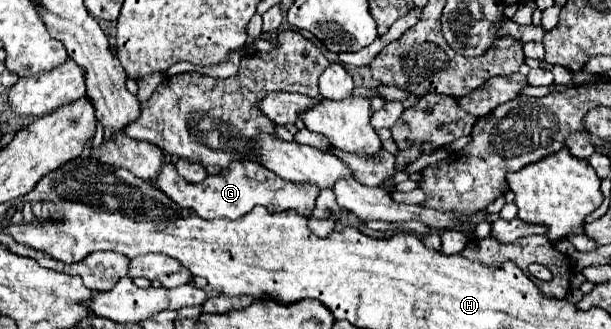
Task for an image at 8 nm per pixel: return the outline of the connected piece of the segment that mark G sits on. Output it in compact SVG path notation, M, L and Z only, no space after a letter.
M163 161L157 177L153 179L153 185L161 189L179 207L193 209L201 219L215 219L215 217L239 219L257 205L263 205L269 211L291 211L293 209L299 215L307 217L315 209L320 193L320 189L311 183L305 183L305 185L289 183L285 179L279 179L273 171L267 171L265 167L259 167L257 163L247 163L247 161L233 161L229 169L217 175L207 175L201 183L185 181L177 173L173 163Z

